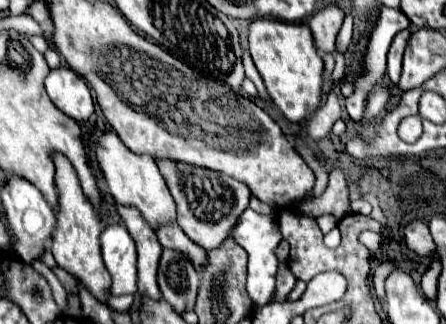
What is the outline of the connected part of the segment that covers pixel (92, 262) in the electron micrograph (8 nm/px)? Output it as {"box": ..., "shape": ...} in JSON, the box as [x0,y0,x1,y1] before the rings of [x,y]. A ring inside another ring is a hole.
{"box":[51,153,111,301],"shape":[[[53,153],[53,163],[55,163],[55,187],[59,195],[59,203],[55,209],[57,215],[57,227],[51,239],[51,251],[59,267],[63,267],[67,273],[75,275],[81,279],[81,283],[101,301],[109,299],[109,287],[111,287],[111,275],[103,265],[101,259],[101,243],[99,235],[103,231],[101,219],[95,211],[95,207],[89,203],[89,197],[81,191],[81,183],[77,179],[77,173],[69,159],[61,153]]]}

